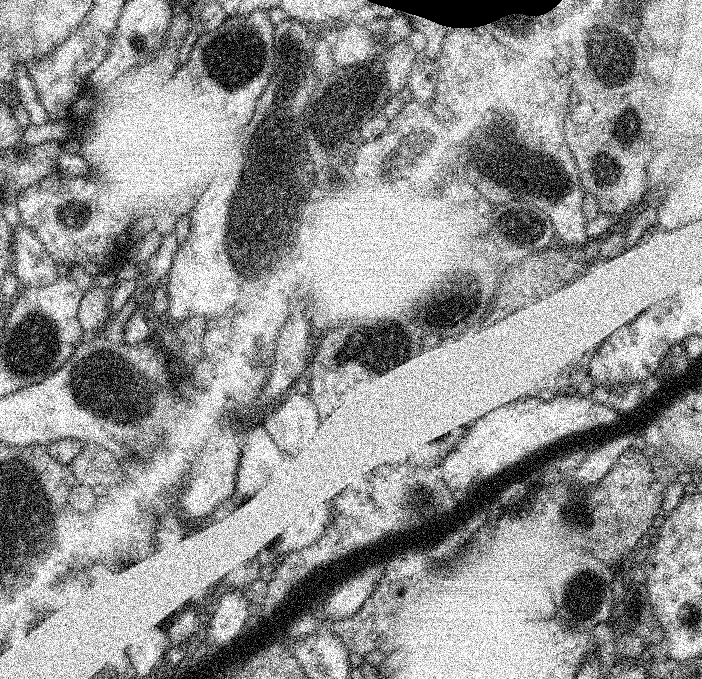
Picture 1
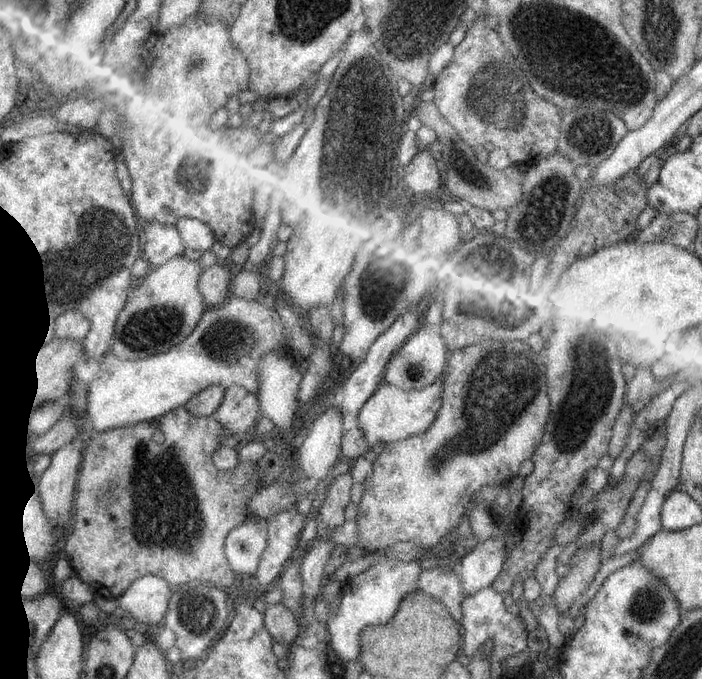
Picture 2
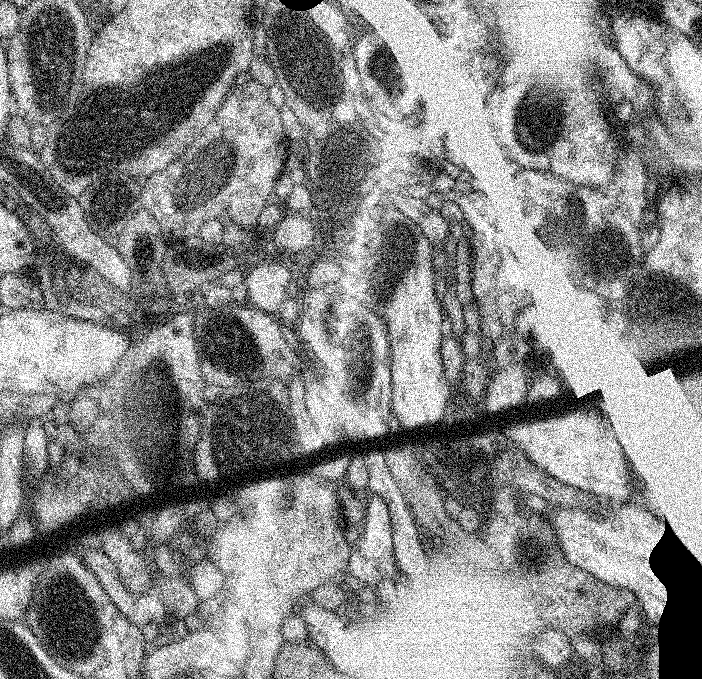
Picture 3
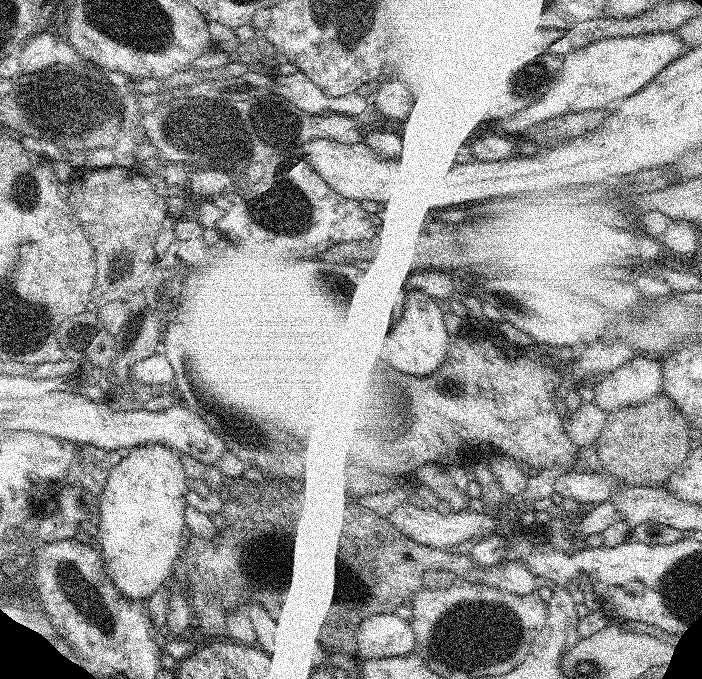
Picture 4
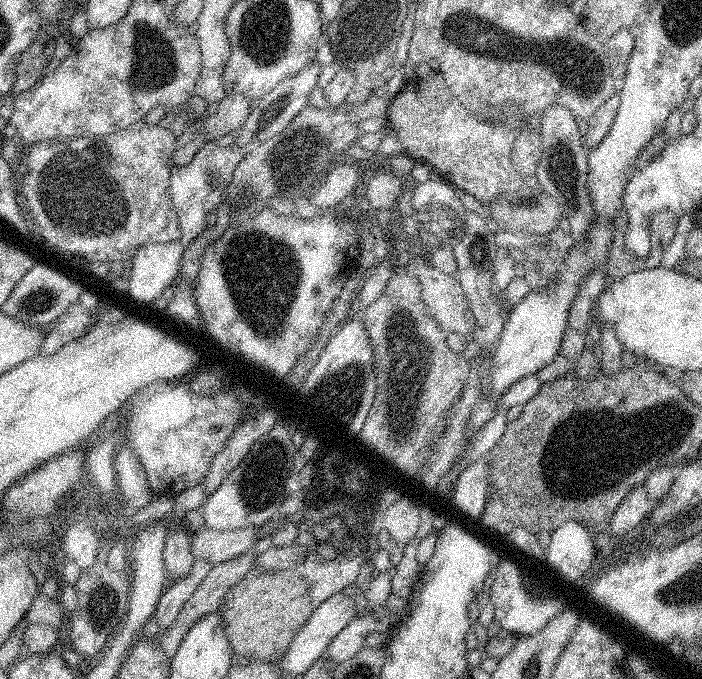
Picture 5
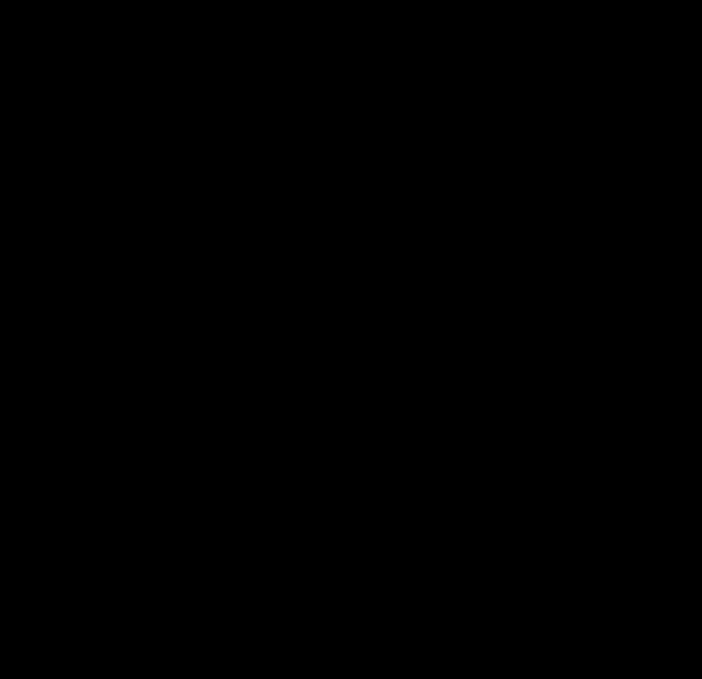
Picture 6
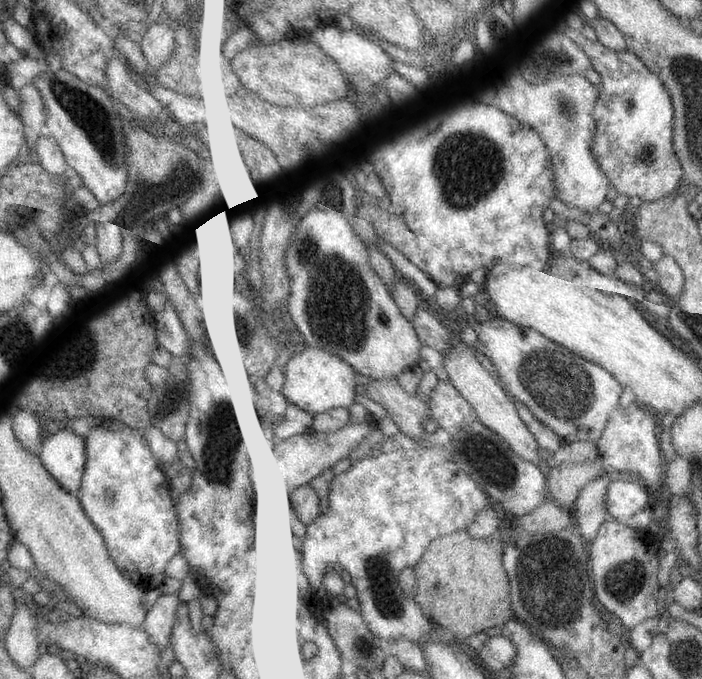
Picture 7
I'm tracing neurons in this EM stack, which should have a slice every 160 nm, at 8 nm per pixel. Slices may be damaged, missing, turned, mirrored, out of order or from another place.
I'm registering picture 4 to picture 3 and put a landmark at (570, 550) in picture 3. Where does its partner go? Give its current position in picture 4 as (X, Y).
(663, 145)

